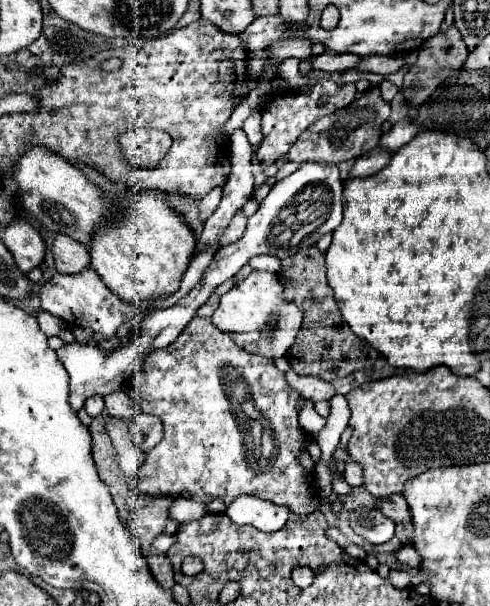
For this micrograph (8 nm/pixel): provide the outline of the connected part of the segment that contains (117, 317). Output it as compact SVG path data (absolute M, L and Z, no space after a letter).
M93 268L83 270L81 274L67 276L67 274L57 274L53 280L49 280L43 290L41 290L41 306L45 312L59 316L67 324L73 326L83 326L91 328L93 332L103 334L105 338L113 338L117 328L131 320L139 310L145 310L147 306L135 306L131 302L123 302L119 296L115 296L99 278L99 274Z

